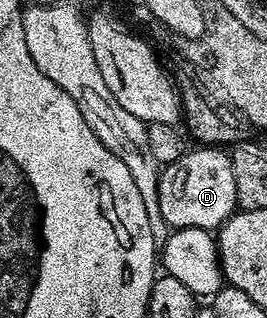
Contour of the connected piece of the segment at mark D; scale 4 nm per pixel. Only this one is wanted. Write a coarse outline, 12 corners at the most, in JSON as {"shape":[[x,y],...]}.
{"shape":[[197,147],[159,176],[174,230],[220,230],[238,208],[221,147]]}

